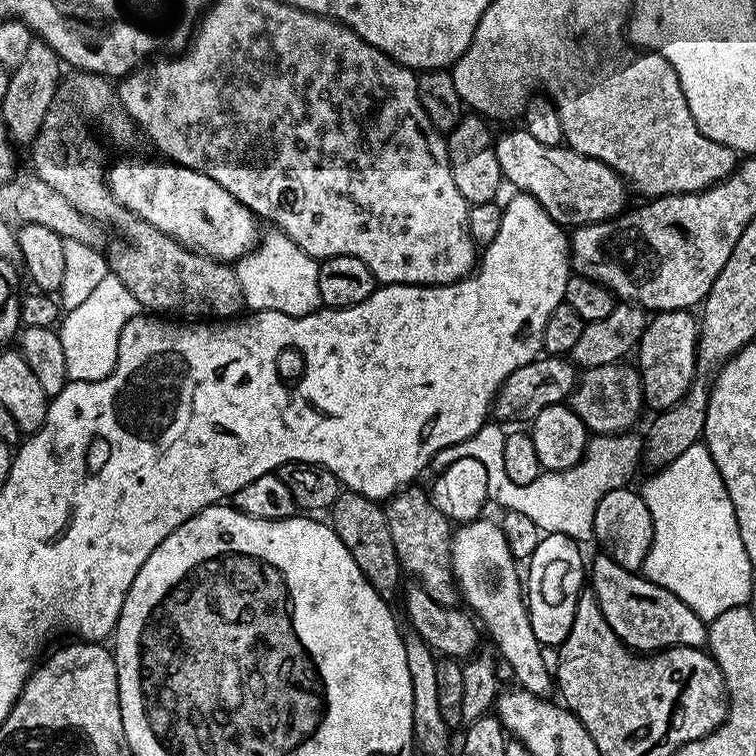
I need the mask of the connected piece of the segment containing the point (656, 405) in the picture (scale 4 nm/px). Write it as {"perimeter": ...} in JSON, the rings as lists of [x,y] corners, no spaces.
{"perimeter":[[[688,310],[658,312],[649,319],[640,343],[635,349],[644,402],[649,409],[664,412],[674,406],[690,390],[696,379],[696,342],[698,339],[697,317]]]}

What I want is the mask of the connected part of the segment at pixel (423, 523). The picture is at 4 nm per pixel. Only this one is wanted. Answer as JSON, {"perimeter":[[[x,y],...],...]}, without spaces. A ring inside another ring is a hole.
{"perimeter":[[[409,486],[400,489],[391,500],[387,501],[384,513],[388,519],[390,526],[390,538],[394,538],[394,550],[396,557],[400,563],[401,569],[405,573],[408,572],[413,581],[419,584],[422,590],[426,590],[426,594],[430,594],[430,598],[434,598],[434,602],[445,606],[456,606],[461,603],[460,588],[456,585],[456,579],[452,573],[452,533],[453,525],[445,516],[442,515],[436,507],[432,505],[432,497],[427,491],[424,492],[417,486]]]}

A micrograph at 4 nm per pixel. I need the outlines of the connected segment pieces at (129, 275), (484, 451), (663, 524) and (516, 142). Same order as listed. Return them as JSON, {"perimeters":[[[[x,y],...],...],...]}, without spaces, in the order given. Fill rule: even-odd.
{"perimeters":[[[[77,71],[63,81],[58,89],[59,103],[55,105],[55,114],[49,115],[47,121],[40,128],[40,133],[32,139],[30,151],[32,151],[31,171],[39,176],[42,182],[48,186],[54,186],[74,210],[86,214],[94,221],[103,222],[105,225],[113,224],[118,231],[124,235],[128,244],[120,244],[112,253],[107,253],[108,267],[111,275],[119,278],[124,286],[134,294],[134,298],[140,304],[141,309],[152,314],[175,314],[180,318],[236,318],[245,311],[246,305],[242,286],[236,277],[236,269],[231,263],[223,260],[212,260],[208,256],[201,256],[198,252],[184,244],[179,244],[173,236],[167,236],[162,230],[155,228],[132,212],[127,212],[123,206],[114,198],[114,194],[108,189],[106,183],[106,172],[96,160],[84,160],[88,156],[88,144],[80,133],[76,124],[60,124],[56,115],[81,116],[84,120],[93,120],[100,124],[100,128],[116,144],[132,144],[138,137],[138,125],[135,120],[128,116],[128,111],[120,104],[120,97],[113,81],[103,74],[94,72]]],[[[489,422],[480,427],[466,442],[458,442],[454,446],[446,446],[446,450],[438,450],[430,465],[433,473],[445,472],[454,462],[462,458],[478,458],[482,466],[486,466],[488,494],[491,503],[501,504],[501,509],[527,514],[541,533],[564,533],[577,542],[593,539],[594,512],[599,502],[611,490],[625,487],[637,464],[643,457],[643,437],[635,431],[614,435],[593,435],[584,456],[572,467],[564,471],[543,471],[537,480],[529,484],[519,484],[508,477],[508,464],[504,461],[504,432],[501,425]]],[[[697,442],[690,446],[690,450],[678,454],[674,462],[651,475],[642,487],[642,495],[646,506],[650,506],[650,518],[654,518],[654,538],[650,542],[650,554],[646,554],[643,575],[650,582],[670,590],[670,594],[686,602],[686,606],[706,622],[718,618],[718,614],[726,610],[745,607],[754,590],[754,566],[746,554],[746,546],[742,546],[742,534],[738,530],[738,518],[730,494],[722,482],[722,474],[718,474],[718,466],[714,466],[708,445]]],[[[517,130],[517,132],[499,133],[496,136],[496,153],[498,154],[498,166],[502,170],[504,180],[507,183],[512,183],[516,187],[517,193],[533,196],[546,210],[546,214],[550,214],[550,218],[554,218],[554,222],[561,226],[579,226],[613,220],[614,217],[625,211],[626,205],[629,203],[629,201],[627,202],[629,189],[626,187],[626,181],[613,168],[594,158],[586,158],[575,152],[573,148],[546,146],[528,132]]]]}

